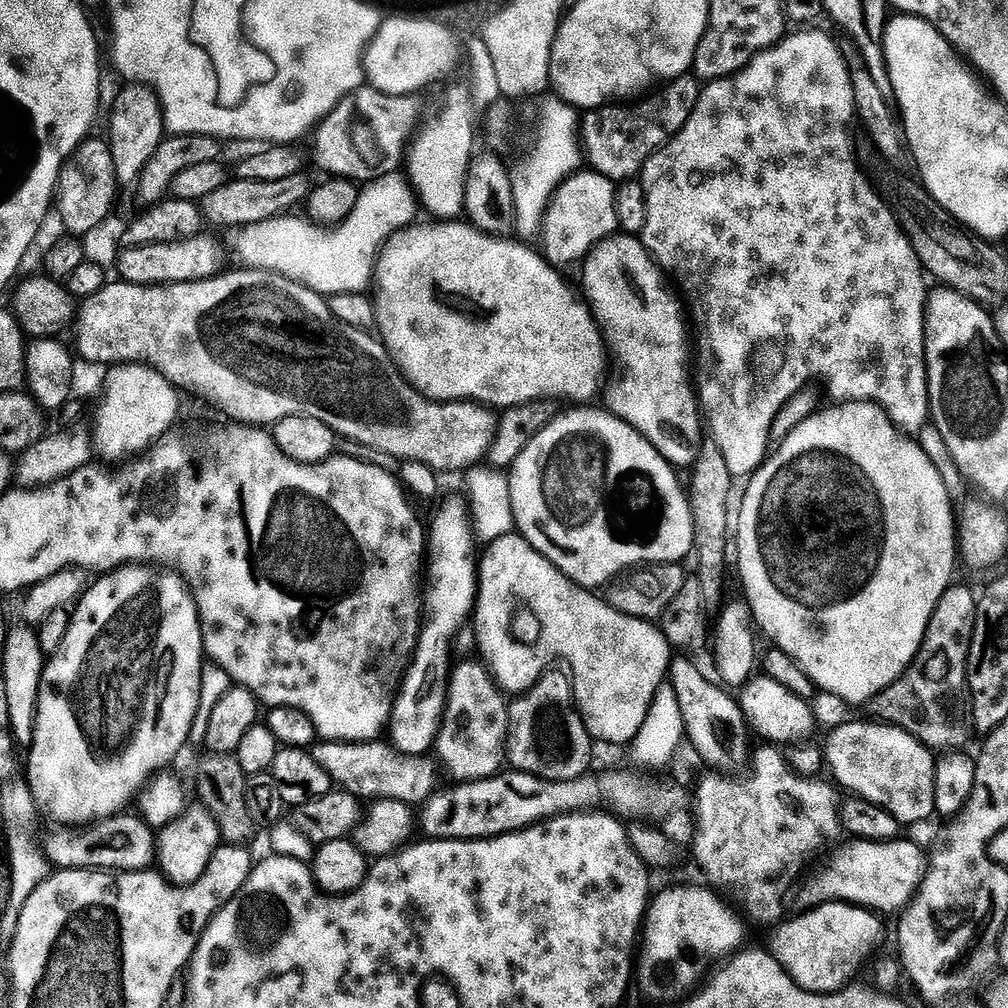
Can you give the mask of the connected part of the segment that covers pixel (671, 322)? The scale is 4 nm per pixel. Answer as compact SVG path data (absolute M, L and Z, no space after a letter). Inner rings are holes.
M632 234L603 240L588 253L582 267L582 296L592 309L610 353L610 379L603 393L607 411L641 432L669 464L691 465L702 444L702 409L694 380L688 377L684 312L675 294L664 285L665 273Z

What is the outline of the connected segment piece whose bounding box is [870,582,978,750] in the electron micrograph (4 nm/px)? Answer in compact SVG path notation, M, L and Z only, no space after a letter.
M959 582L953 583L945 590L930 618L924 640L912 664L890 687L872 697L870 707L877 721L892 724L903 732L908 732L915 740L933 750L960 750L965 747L964 743L968 740L968 728L964 725L964 720L956 707L959 706L960 696L962 700L968 686L968 655L972 639L976 636L974 626L976 625L977 603L977 593L974 594L970 589L963 588Z

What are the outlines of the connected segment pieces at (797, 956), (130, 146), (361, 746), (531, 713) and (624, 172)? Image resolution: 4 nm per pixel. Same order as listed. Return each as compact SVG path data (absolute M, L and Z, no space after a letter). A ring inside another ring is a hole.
M837 900L823 901L820 904L820 906L792 920L786 921L787 919L785 919L777 923L769 931L771 934L768 938L766 950L804 992L832 995L855 981L853 979L856 974L873 954L875 948L883 944L886 938L886 930L879 915L860 905Z
M132 82L116 96L116 105L112 108L112 125L108 128L106 140L112 147L114 170L121 185L132 186L140 179L142 170L166 139L164 127L164 108L156 95L155 87L144 82Z
M323 741L311 749L311 754L332 776L333 781L345 789L354 789L360 796L370 797L370 800L385 799L416 804L420 791L432 778L428 758L401 754L391 743L382 741Z
M543 687L529 688L527 693L519 698L513 699L508 706L508 738L506 741L506 760L515 771L525 772L531 776L540 776L543 780L573 780L579 776L589 775L592 764L592 747L594 741L586 730L584 719L578 714L573 715L572 736L568 736L568 728L560 716L552 716L551 704L569 703L570 692L567 687L556 689L548 688L543 692Z
M685 74L671 81L665 88L668 89L658 93L653 100L640 102L645 104L601 108L598 112L600 120L595 120L592 114L583 117L582 144L586 149L587 163L589 160L592 163L589 165L595 171L610 177L613 182L633 179L643 169L646 161L683 128L700 101L701 81L695 75Z

